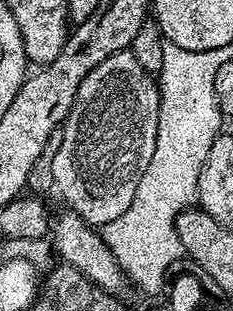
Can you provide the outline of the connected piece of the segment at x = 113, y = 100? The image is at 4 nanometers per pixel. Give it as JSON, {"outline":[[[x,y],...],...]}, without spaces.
{"outline":[[[131,49],[118,52],[98,68],[94,68],[82,80],[76,93],[74,104],[70,108],[68,118],[62,127],[62,133],[55,143],[52,154],[52,178],[56,181],[56,190],[64,197],[64,206],[80,214],[92,226],[103,228],[107,222],[118,220],[126,208],[130,208],[130,200],[134,200],[134,192],[138,188],[138,180],[142,180],[142,172],[146,172],[146,164],[150,164],[150,156],[154,156],[154,144],[158,136],[158,112],[160,111],[160,87],[153,75],[144,71],[144,65],[132,55]]]}

